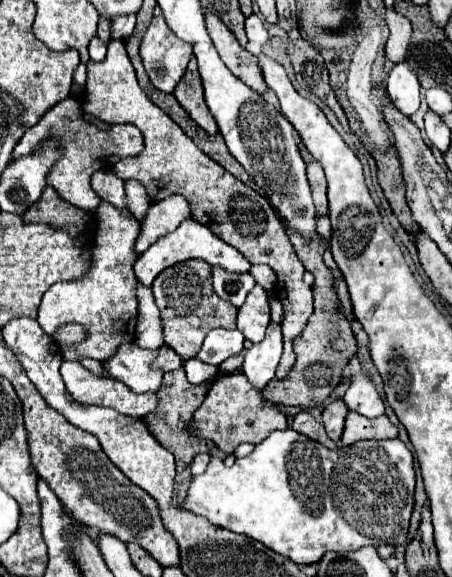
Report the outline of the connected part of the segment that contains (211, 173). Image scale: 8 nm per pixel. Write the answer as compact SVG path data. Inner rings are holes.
M111 40L105 60L87 62L87 84L83 108L87 114L103 120L105 124L133 124L143 132L145 152L135 158L123 158L113 166L113 172L121 180L137 180L145 186L149 202L161 202L167 196L181 194L191 202L195 220L205 224L223 242L237 248L251 264L267 264L277 275L276 294L285 308L283 330L283 354L277 366L277 378L283 378L293 362L293 338L305 328L309 316L313 314L313 292L311 286L303 282L305 268L299 262L293 244L285 232L283 222L279 222L275 210L267 198L261 198L253 188L239 182L203 150L199 150L193 140L153 102L147 100L137 84L133 64L125 52L121 40ZM263 240L263 246L261 246Z

